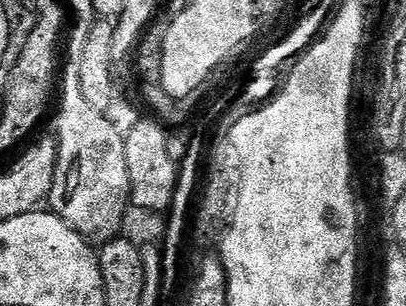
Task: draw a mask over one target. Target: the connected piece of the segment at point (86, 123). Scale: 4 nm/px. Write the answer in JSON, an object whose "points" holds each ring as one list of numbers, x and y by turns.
{"points":[[70,64,60,86,62,102,58,108,58,162,56,178,48,197,49,211,59,216,87,241,115,239,127,208,131,206,130,180,125,157,125,136,121,136,105,114,92,110,80,85,77,65]]}

